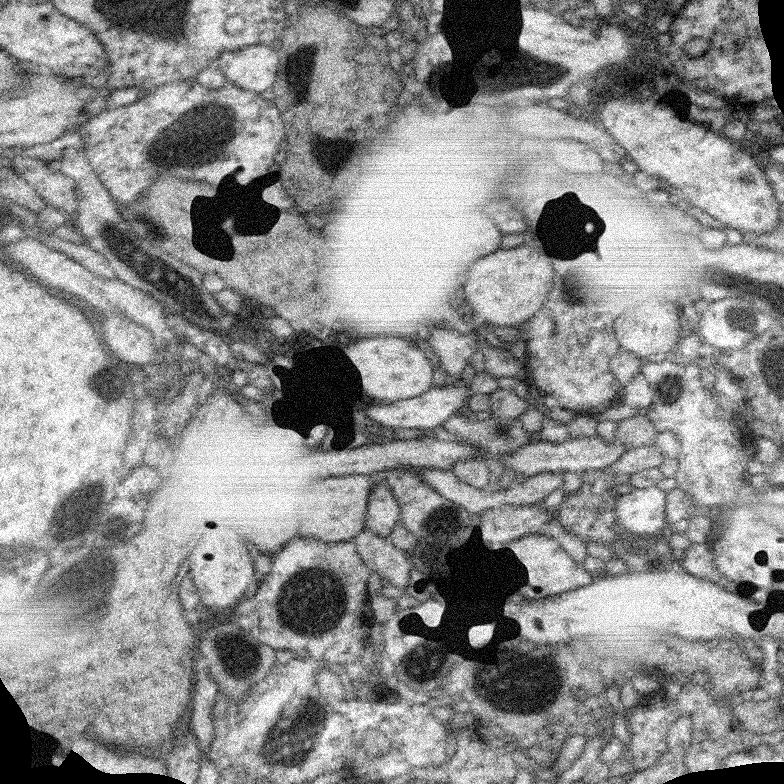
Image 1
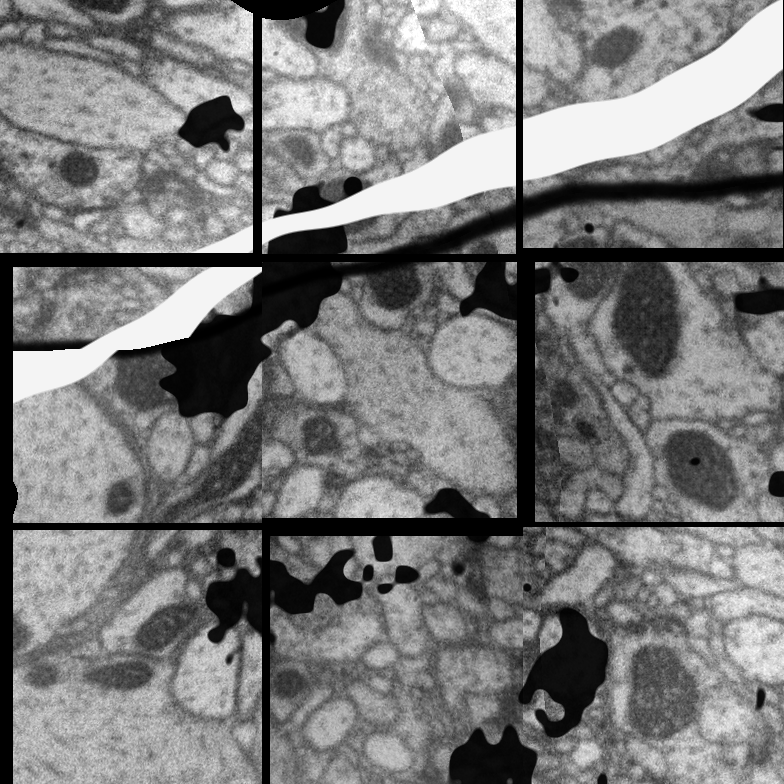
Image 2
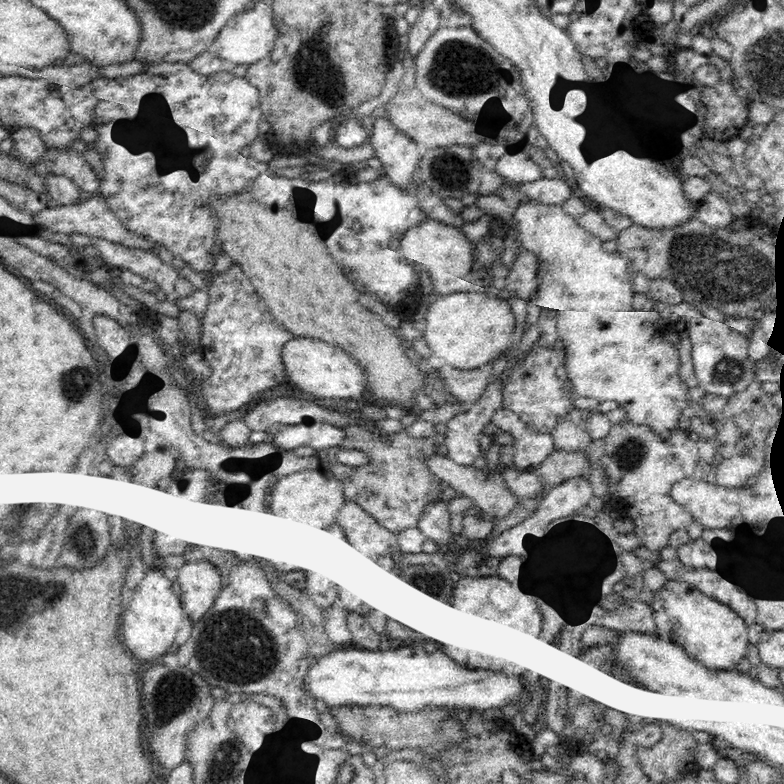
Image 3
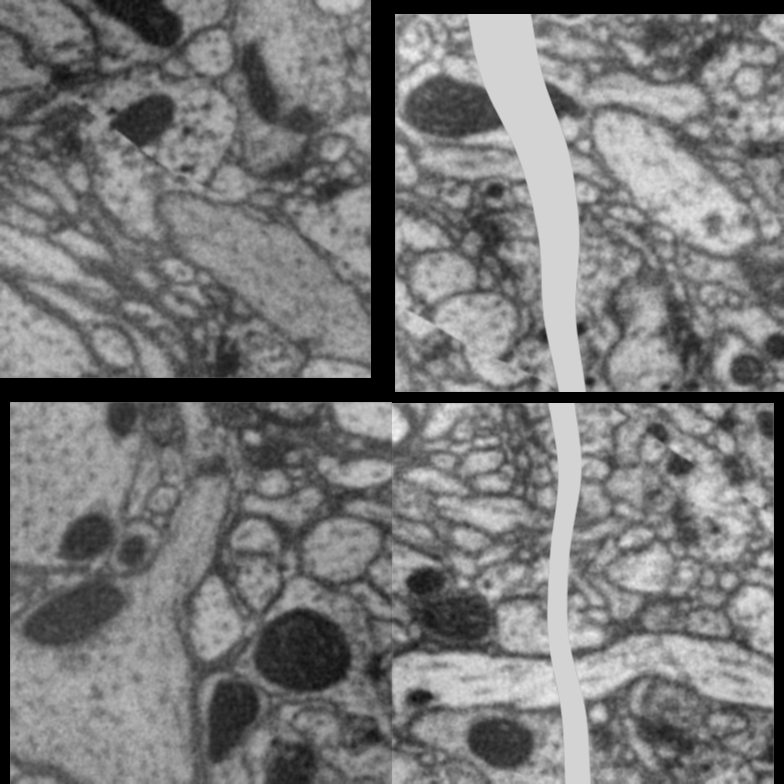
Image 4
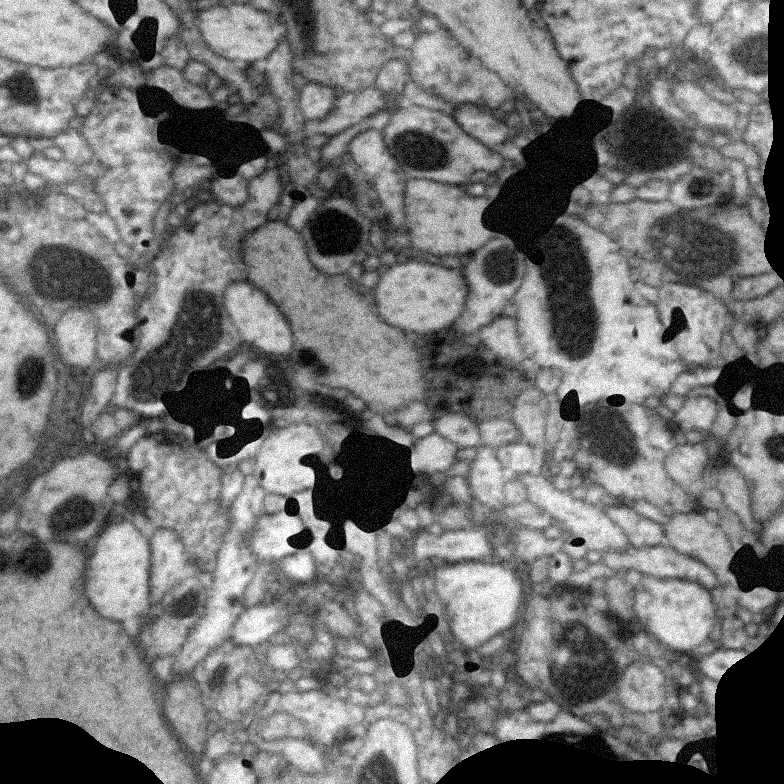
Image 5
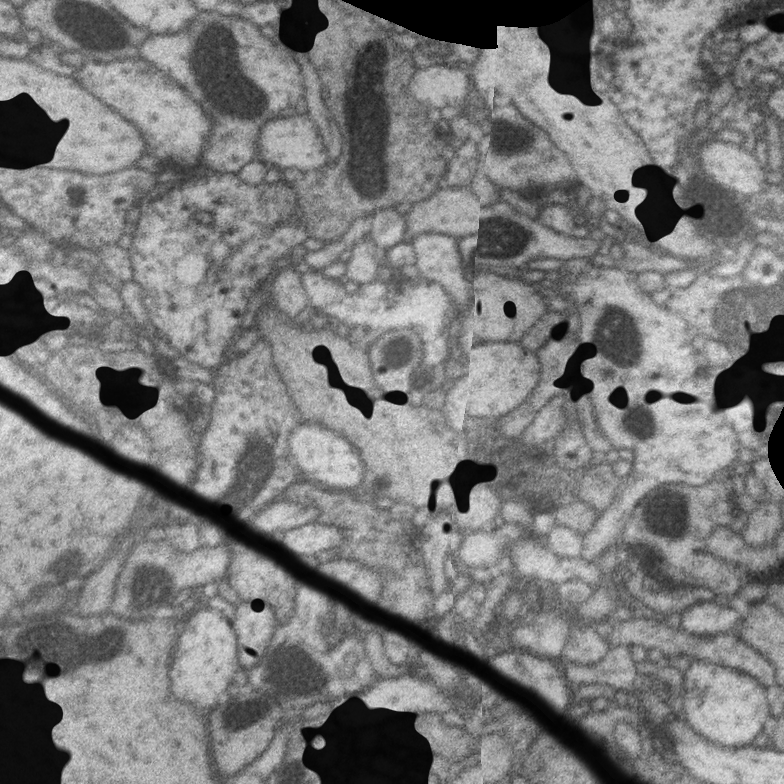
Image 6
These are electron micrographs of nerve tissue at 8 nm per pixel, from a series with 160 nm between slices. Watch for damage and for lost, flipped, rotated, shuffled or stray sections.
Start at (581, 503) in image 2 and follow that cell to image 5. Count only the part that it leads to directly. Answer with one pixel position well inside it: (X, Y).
(487, 478)

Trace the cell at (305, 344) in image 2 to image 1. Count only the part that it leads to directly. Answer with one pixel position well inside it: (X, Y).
(389, 368)

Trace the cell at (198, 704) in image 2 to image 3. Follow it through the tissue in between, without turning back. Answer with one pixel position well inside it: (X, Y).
(149, 626)

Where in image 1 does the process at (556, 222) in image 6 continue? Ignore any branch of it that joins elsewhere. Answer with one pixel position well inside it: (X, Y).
(572, 156)

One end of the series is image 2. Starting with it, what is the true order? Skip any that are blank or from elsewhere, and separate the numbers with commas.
2, 5, 6, 3, 4, 1

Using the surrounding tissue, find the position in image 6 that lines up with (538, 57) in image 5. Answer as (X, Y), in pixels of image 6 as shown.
(603, 139)

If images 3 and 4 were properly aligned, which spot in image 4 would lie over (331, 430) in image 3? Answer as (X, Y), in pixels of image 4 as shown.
(369, 469)

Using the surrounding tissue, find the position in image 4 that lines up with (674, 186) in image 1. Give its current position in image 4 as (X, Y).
(676, 229)

